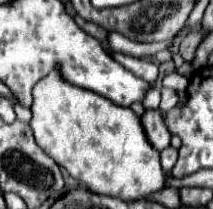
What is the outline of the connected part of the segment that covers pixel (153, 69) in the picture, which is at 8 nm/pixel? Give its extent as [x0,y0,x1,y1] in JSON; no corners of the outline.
[111,52,159,82]

